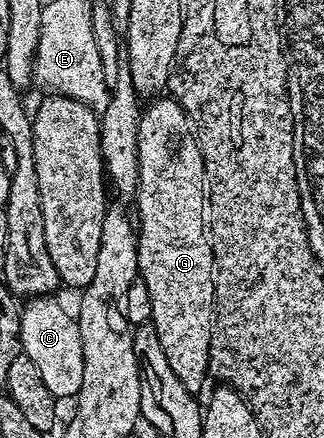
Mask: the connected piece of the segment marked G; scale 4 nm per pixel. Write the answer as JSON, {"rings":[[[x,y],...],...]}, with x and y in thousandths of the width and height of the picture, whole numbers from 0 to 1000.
{"rings":[[[488,219],[441,249],[432,292],[426,295],[426,363],[432,365],[432,402],[426,404],[426,438],[420,445],[420,479],[426,470],[426,498],[420,489],[426,621],[432,642],[457,648],[457,676],[469,685],[469,721],[463,724],[463,735],[481,749],[481,767],[494,767],[494,788],[506,795],[506,813],[519,813],[519,831],[531,840],[531,849],[543,849],[543,861],[568,877],[568,886],[580,886],[586,900],[611,904],[620,902],[623,879],[636,872],[636,854],[642,863],[642,856],[651,852],[648,788],[654,785],[660,710],[667,705],[660,696],[660,564],[642,532],[642,498],[630,486],[642,470],[642,434],[630,422],[636,377],[623,363],[623,340],[611,333],[611,320],[602,299],[593,295],[586,269],[568,256],[568,247],[549,233],[546,224],[534,219]]]}

